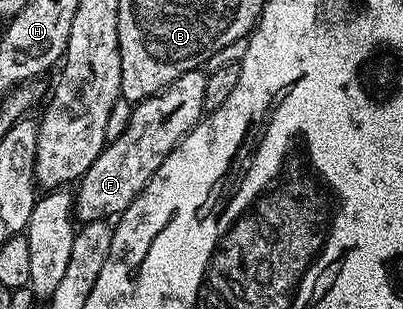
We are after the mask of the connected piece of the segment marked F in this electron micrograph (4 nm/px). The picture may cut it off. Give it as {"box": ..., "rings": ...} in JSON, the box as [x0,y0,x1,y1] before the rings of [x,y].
{"box":[74,69,208,224],"rings":[[[203,69],[190,71],[177,77],[177,81],[173,81],[164,91],[159,91],[132,106],[125,133],[121,133],[117,141],[108,143],[97,161],[93,161],[83,178],[78,180],[79,191],[74,192],[74,197],[75,217],[80,224],[118,217],[139,196],[153,173],[161,169],[161,161],[165,161],[165,157],[173,153],[176,145],[203,118],[207,76],[208,72]]]}

